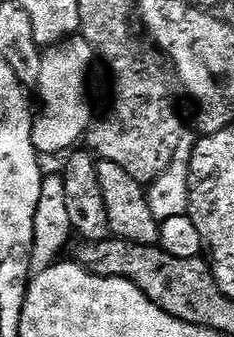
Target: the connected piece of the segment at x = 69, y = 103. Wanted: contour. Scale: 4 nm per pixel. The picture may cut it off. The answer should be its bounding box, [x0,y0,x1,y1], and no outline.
[32,36,96,155]

